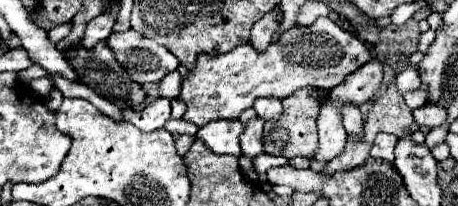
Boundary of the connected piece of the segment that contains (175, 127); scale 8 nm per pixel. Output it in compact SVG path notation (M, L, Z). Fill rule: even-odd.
M184 119L168 121L168 123L166 123L166 129L168 129L170 133L188 133L188 135L196 135L196 133L198 133L198 125L188 123L188 121L184 121Z

